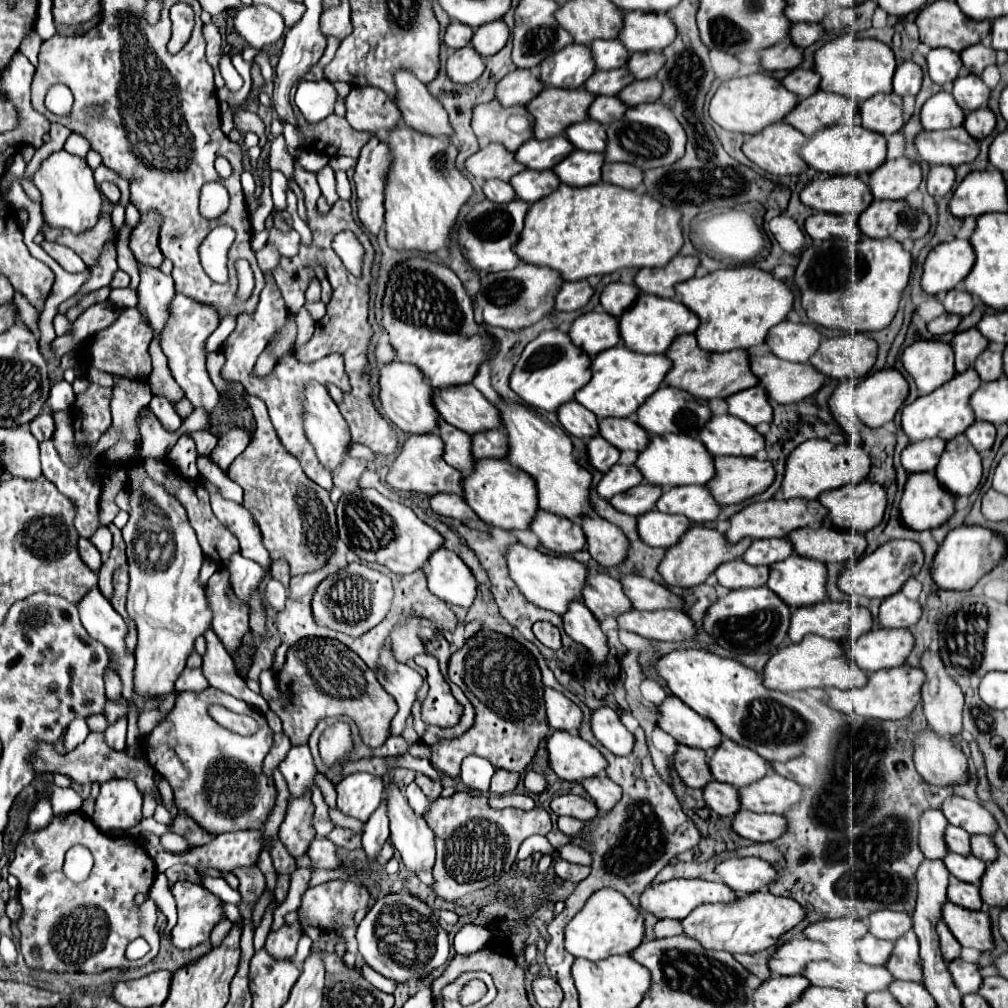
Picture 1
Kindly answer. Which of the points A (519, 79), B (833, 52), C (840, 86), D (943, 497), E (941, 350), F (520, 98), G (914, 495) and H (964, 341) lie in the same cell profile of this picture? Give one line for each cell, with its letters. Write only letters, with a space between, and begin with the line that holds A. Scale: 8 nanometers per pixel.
A F
B C
D G
E
H

